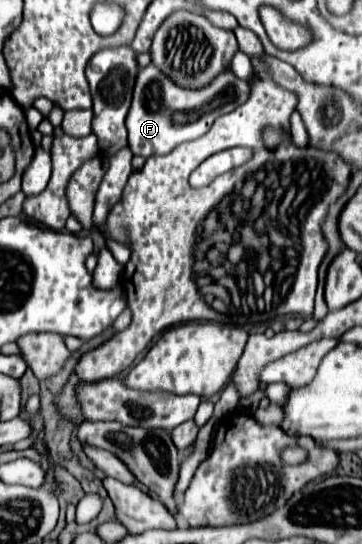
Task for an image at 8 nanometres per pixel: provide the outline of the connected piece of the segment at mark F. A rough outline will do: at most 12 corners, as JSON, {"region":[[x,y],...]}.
{"region":[[140,69],[126,119],[142,157],[208,133],[248,99],[222,71],[206,87]]}

